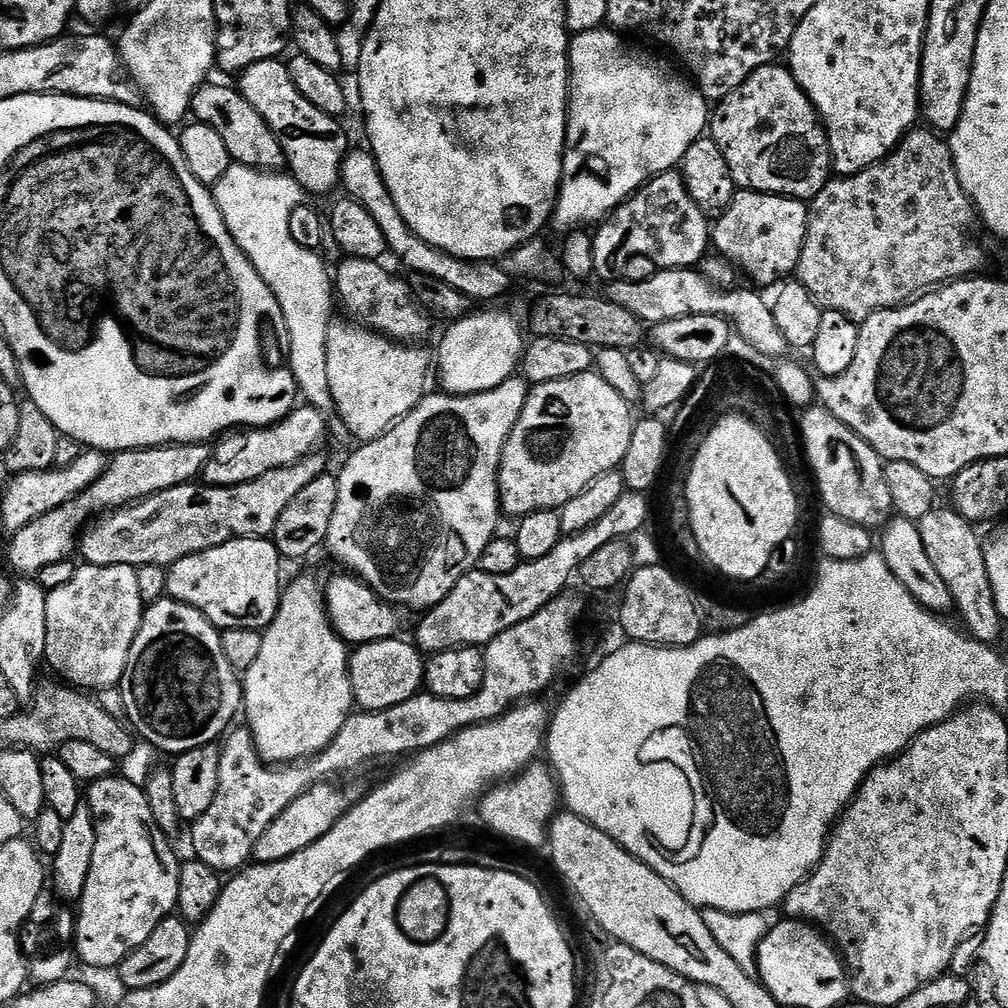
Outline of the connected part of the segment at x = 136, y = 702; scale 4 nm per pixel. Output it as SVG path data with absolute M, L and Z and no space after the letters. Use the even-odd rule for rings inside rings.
M161 598L157 600L156 603L149 604L145 607L144 616L141 619L141 628L138 630L137 637L134 638L133 645L130 646L129 661L126 662L125 674L118 685L120 693L122 694L124 714L127 723L131 725L134 729L135 735L139 737L140 740L141 738L149 740L154 747L161 748L164 752L179 754L194 750L198 746L217 743L217 741L229 731L230 725L233 723L231 720L235 718L236 712L238 716L238 713L242 708L242 680L234 670L234 666L230 666L230 662L226 662L226 654L222 654L220 633L221 629L216 628L211 624L197 608L190 606L189 604L183 604L178 600Z

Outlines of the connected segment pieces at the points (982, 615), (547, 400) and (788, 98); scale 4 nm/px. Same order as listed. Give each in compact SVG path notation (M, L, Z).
M937 506L932 509L930 514L926 514L926 518L918 521L922 542L926 546L926 554L930 554L930 559L938 569L938 574L942 574L946 586L950 586L950 594L956 603L955 611L960 612L961 618L964 619L965 625L963 624L963 627L968 635L973 636L975 640L983 644L999 645L998 642L1000 635L1004 632L1006 620L1005 617L1000 615L998 606L994 602L994 590L990 586L990 574L986 574L986 558L984 557L984 546L981 537L976 537L977 529L965 520L959 512L951 507L948 508Z
M595 371L583 372L574 378L545 380L537 383L529 391L526 398L526 406L522 410L522 414L506 442L504 453L502 454L502 462L500 463L500 506L503 515L505 517L513 516L513 518L519 518L521 516L529 516L532 512L541 512L547 508L559 510L564 507L566 502L570 502L570 498L582 494L582 490L586 490L586 486L590 486L590 482L594 482L594 478L598 478L607 472L617 471L620 463L626 458L626 450L630 447L634 423L632 412L634 412L633 405L629 404L626 398L622 398L622 394L618 394L618 390L614 390L614 386L610 386L610 382L603 380Z
M773 62L754 70L738 90L715 105L710 116L710 136L722 150L737 189L793 196L796 200L811 202L827 186L834 172L828 133L824 130L815 106L798 86L791 71L784 66L779 68L778 65Z

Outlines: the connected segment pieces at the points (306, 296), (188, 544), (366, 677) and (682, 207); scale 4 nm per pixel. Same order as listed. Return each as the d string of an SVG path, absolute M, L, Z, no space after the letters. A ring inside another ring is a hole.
M235 162L222 174L214 186L216 205L238 246L250 258L258 274L270 286L282 306L286 322L286 340L289 340L287 367L296 379L296 391L303 403L325 414L335 413L336 403L330 394L330 374L326 372L328 327L334 313L334 280L330 268L320 261L321 253L298 246L290 234L290 214L305 203L302 185L290 174L261 172L248 164Z
M313 454L299 460L295 466L282 466L282 470L270 470L270 474L262 474L262 478L254 478L254 482L242 482L242 486L233 488L213 488L200 482L174 486L170 490L162 490L144 500L118 508L115 512L105 512L85 527L78 541L78 556L85 565L94 566L130 566L138 569L142 566L158 566L167 569L168 565L178 562L178 558L186 558L190 554L198 554L202 550L210 550L214 546L222 546L231 540L250 540L253 538L271 537L276 528L278 518L282 518L282 510L291 502L314 478L325 475L324 460L320 454Z
M400 639L361 644L351 653L348 673L352 682L352 699L357 709L381 712L414 698L424 688L425 653L421 652L415 643L408 641L407 644Z
M679 171L664 172L638 189L595 229L592 245L594 276L597 281L621 279L626 262L639 256L650 258L660 270L695 269L696 263L700 259L703 261L709 255L707 252L710 252L710 217L702 211L698 202L694 202L694 198L690 198L690 190L685 186Z

